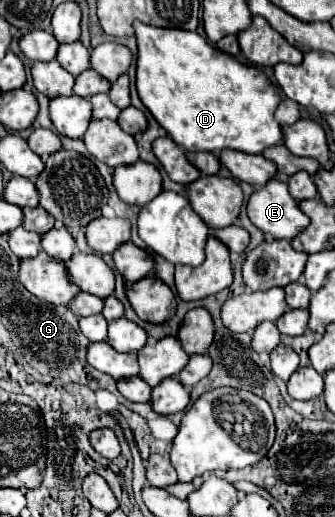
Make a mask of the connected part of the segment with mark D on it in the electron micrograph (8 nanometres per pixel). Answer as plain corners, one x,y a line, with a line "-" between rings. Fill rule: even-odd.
134,21
136,41
138,41
138,61
136,61
136,89
146,105
146,109
154,115
154,119
166,129
172,141
186,151
222,151
236,149
244,153
262,153
270,145
282,143
282,129
274,121
274,111
280,103
280,93
268,77
252,65
244,65
230,57
228,53
220,53
216,45
208,43
196,31
182,29
162,29
154,25
146,25

